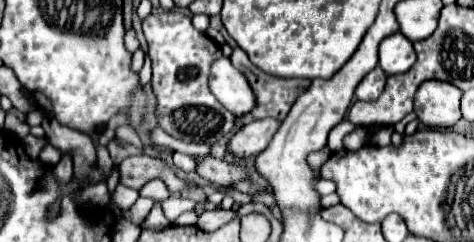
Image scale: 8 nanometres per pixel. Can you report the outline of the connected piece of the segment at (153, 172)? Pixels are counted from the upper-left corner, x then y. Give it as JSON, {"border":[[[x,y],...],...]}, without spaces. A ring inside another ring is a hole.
{"border":[[[132,156],[122,160],[120,164],[120,184],[130,186],[134,190],[140,190],[148,180],[152,178],[162,178],[168,186],[170,192],[178,192],[188,188],[188,184],[184,180],[180,180],[172,168],[168,168],[160,158],[152,158],[152,156]]]}

